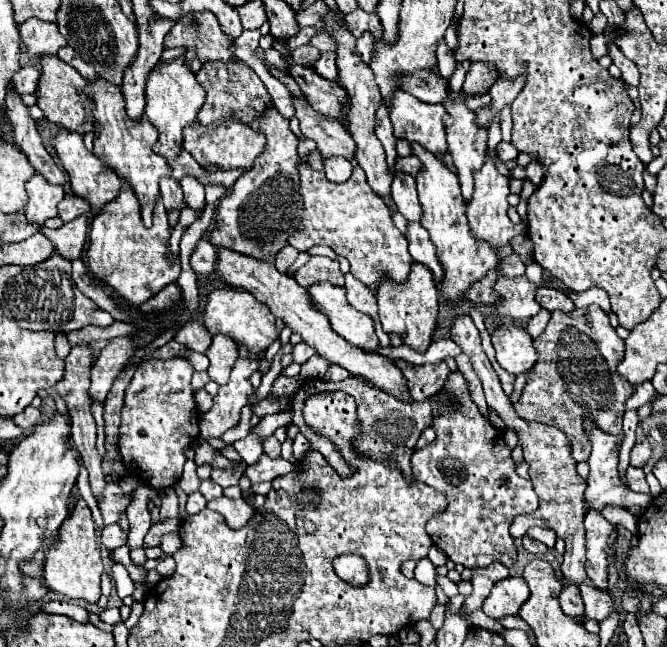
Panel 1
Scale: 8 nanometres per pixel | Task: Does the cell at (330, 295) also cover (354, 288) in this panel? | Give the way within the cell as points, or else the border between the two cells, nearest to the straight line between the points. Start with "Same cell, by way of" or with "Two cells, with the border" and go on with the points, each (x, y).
Two cells, with the border (344, 287), (349, 304), (373, 319), (379, 344)

